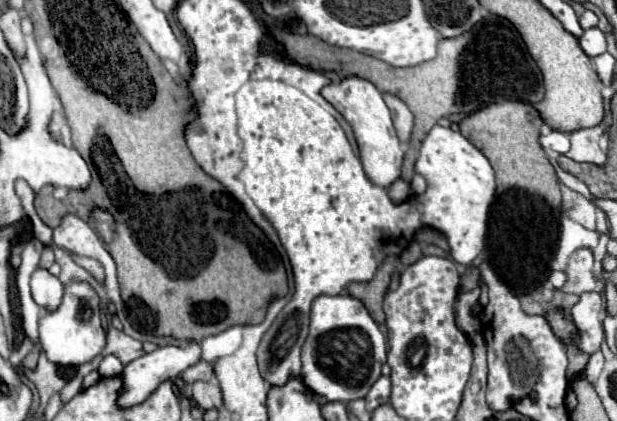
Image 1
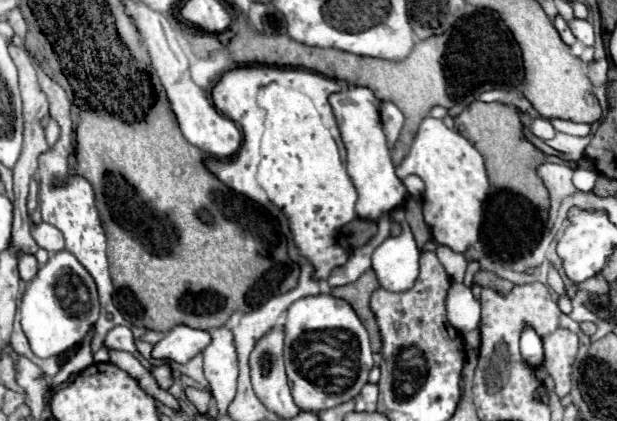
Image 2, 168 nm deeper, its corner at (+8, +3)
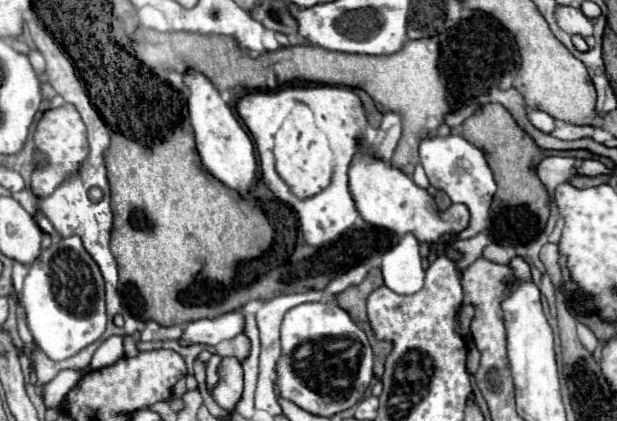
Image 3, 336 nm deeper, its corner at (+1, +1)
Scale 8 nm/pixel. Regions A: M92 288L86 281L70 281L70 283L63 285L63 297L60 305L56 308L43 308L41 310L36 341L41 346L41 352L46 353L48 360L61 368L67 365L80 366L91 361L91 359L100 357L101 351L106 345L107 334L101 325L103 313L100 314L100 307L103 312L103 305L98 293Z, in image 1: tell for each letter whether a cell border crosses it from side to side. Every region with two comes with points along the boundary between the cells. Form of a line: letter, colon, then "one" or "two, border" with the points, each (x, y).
A: one

